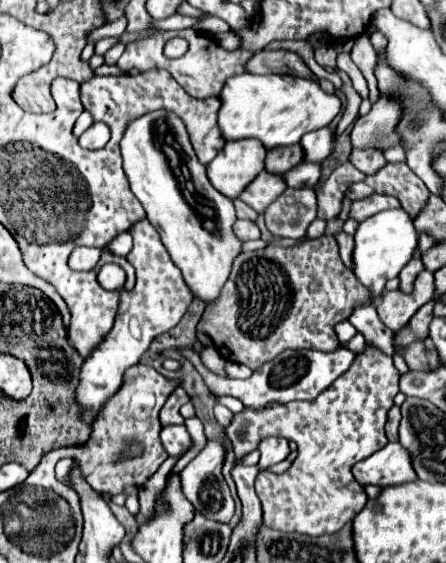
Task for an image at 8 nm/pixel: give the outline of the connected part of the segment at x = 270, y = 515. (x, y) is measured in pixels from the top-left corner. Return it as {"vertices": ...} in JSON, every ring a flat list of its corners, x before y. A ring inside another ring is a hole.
{"vertices":[[367,345,363,353,357,353,357,361,349,367,345,377,337,377,321,397,315,401,293,401,287,405,271,405,263,411,245,409,241,415,235,415,231,425,227,427,227,437,235,451,235,463,239,465,245,455,259,447,259,441,269,435,281,435,299,445,299,457,293,467,283,475,259,473,255,481,255,491,263,505,263,523,277,531,287,533,303,533,303,535,327,535,337,533,345,523,353,521,353,517,365,507,367,495,363,487,353,479,351,467,385,447,385,421,387,411,393,407,393,397,399,393,399,373,393,365,393,359,379,351,375,345]]}

